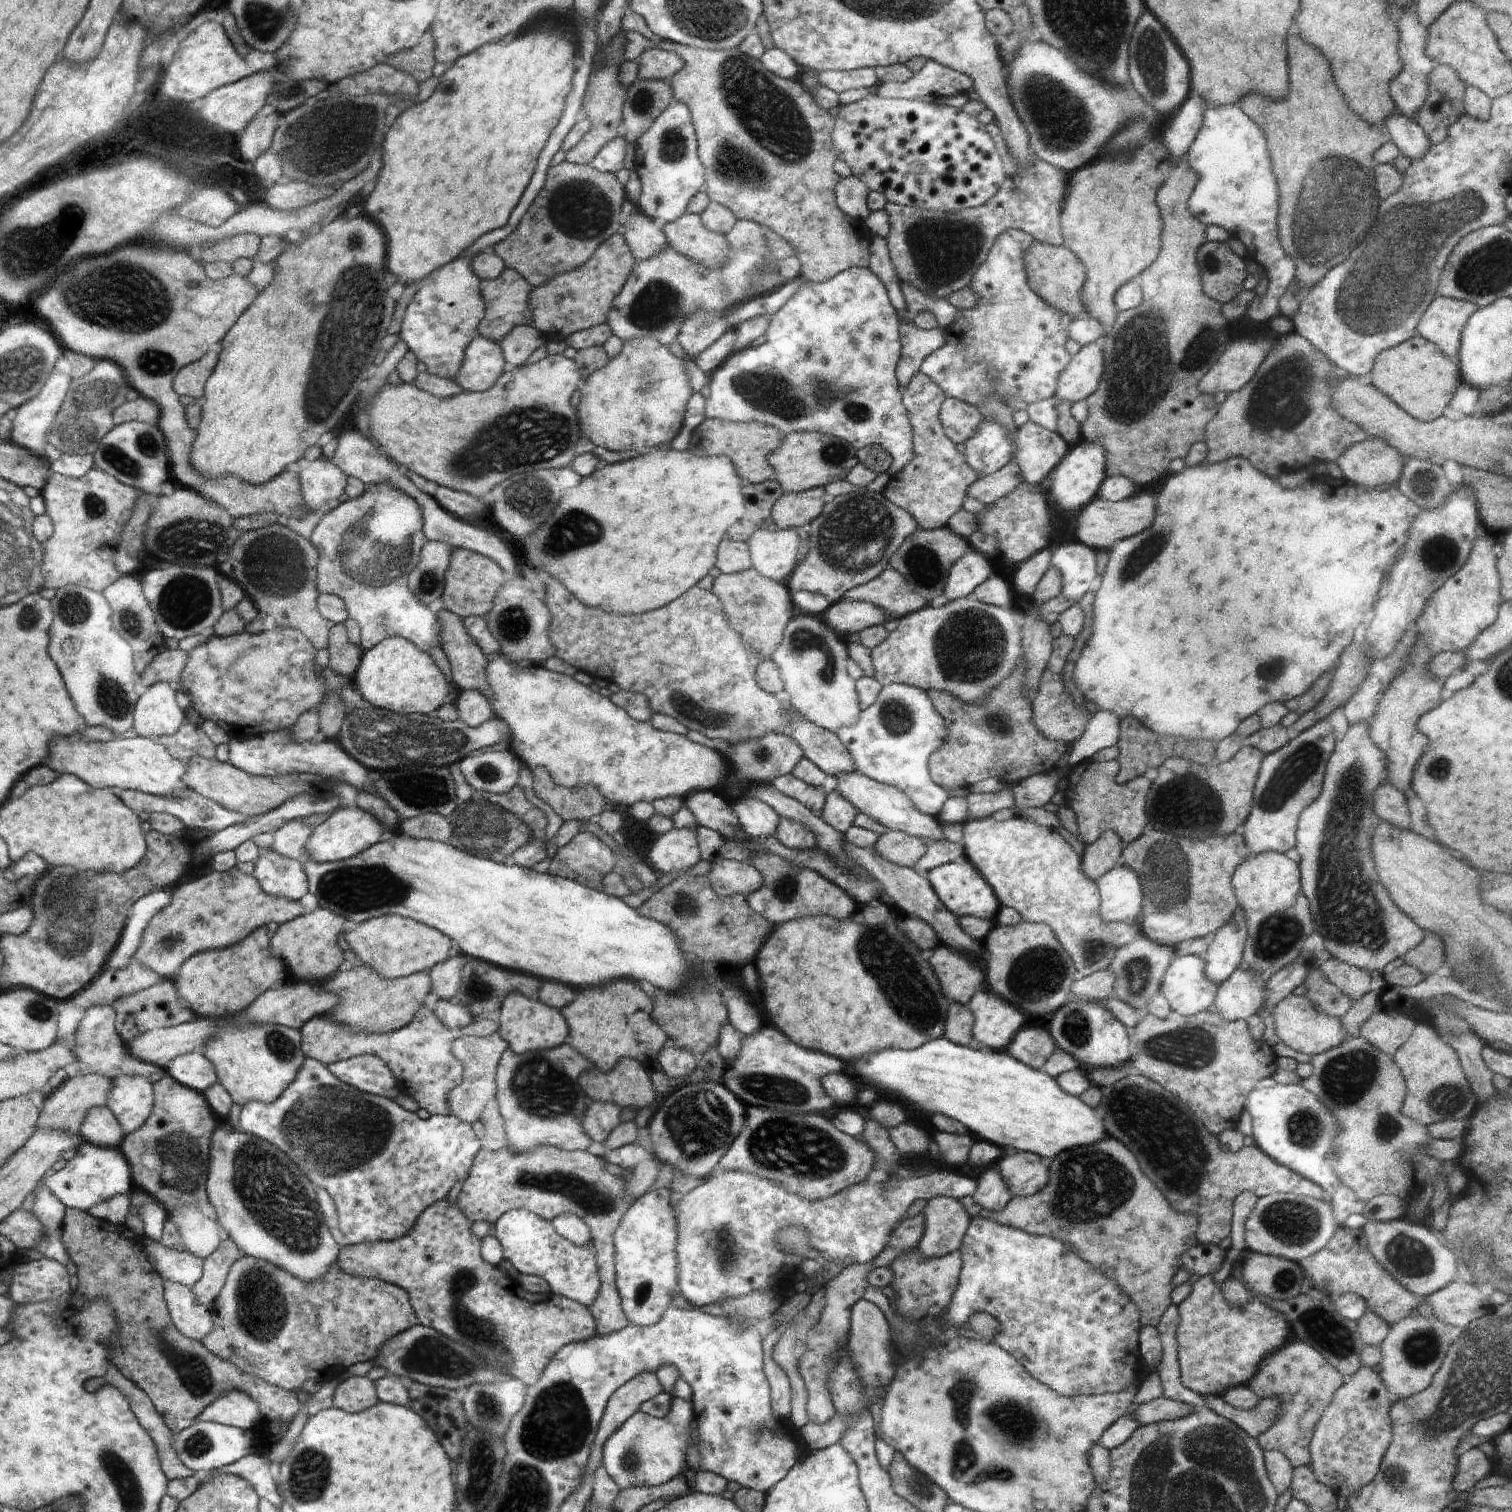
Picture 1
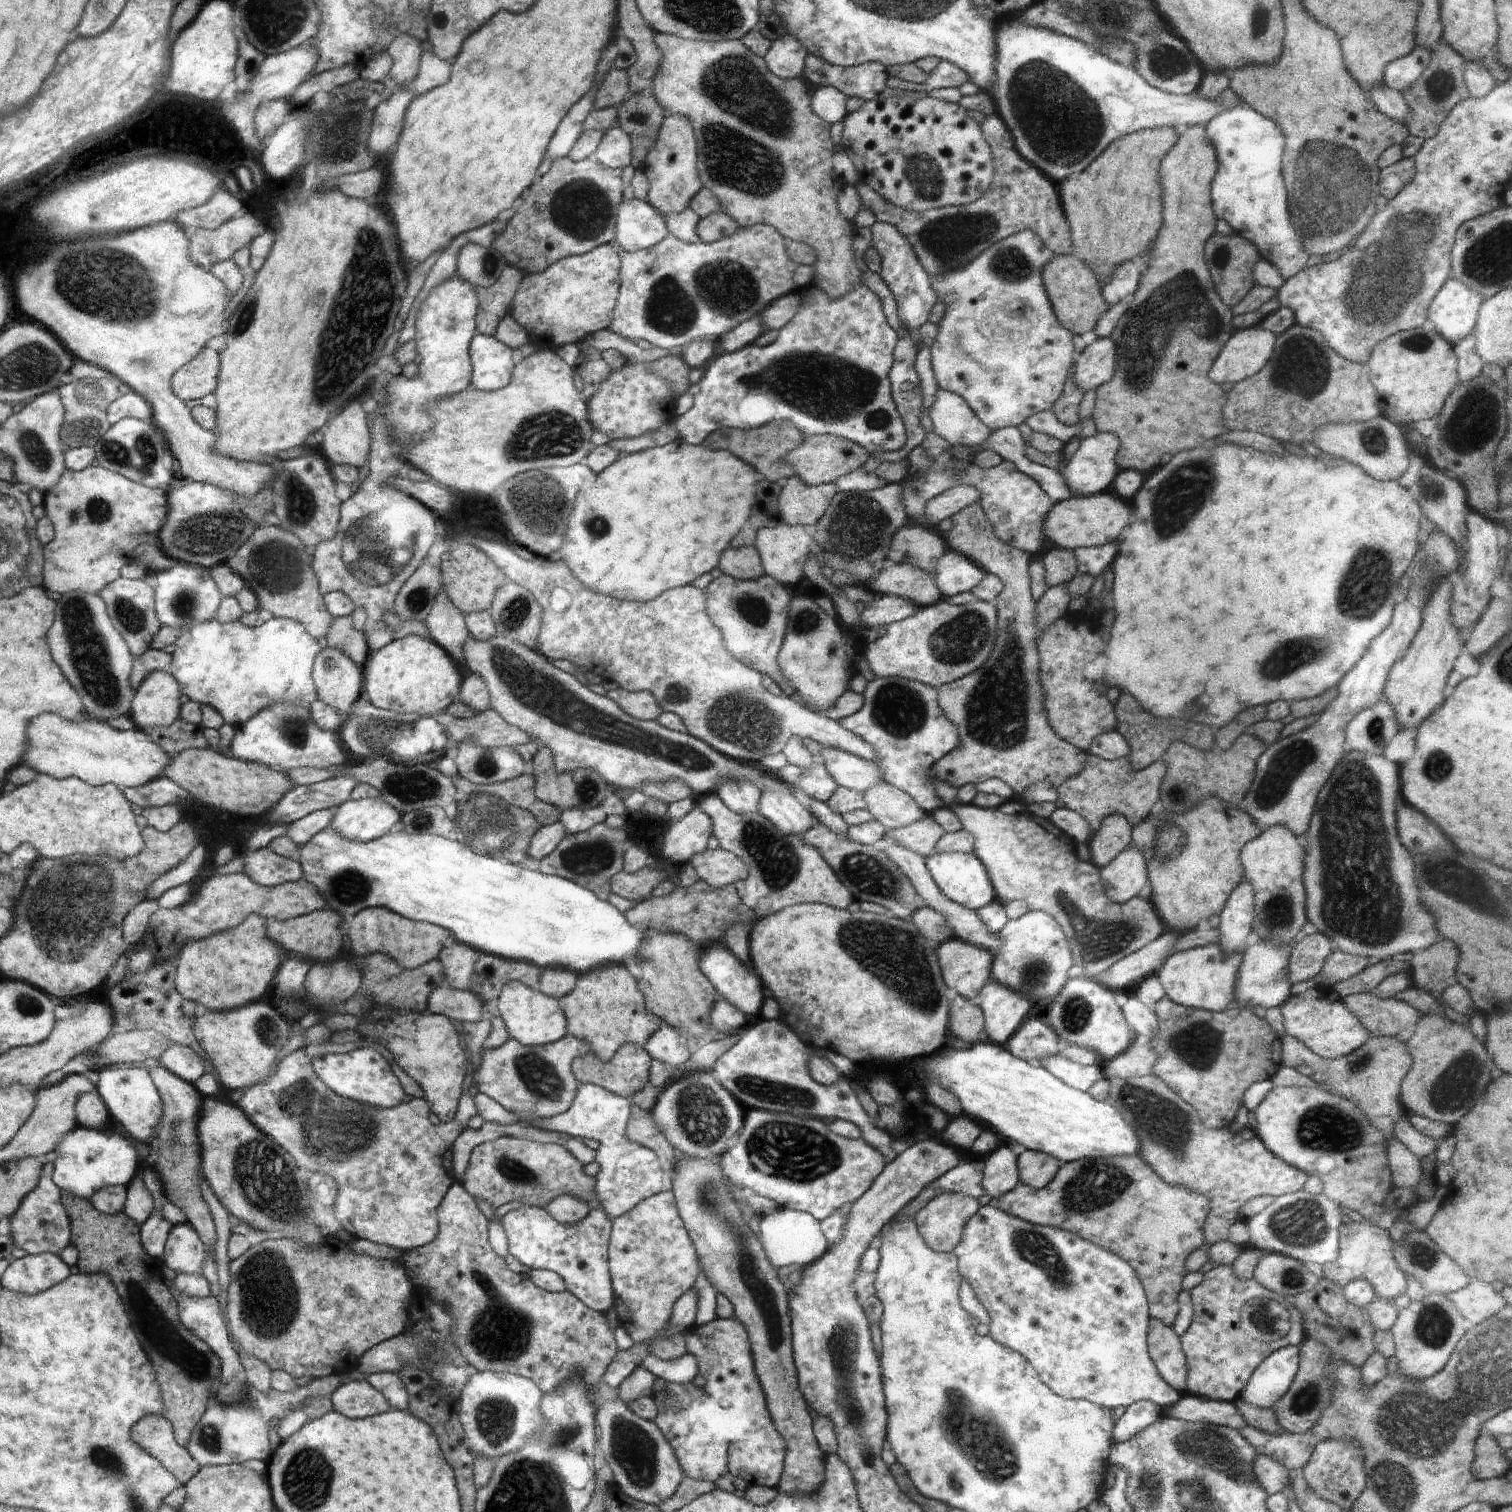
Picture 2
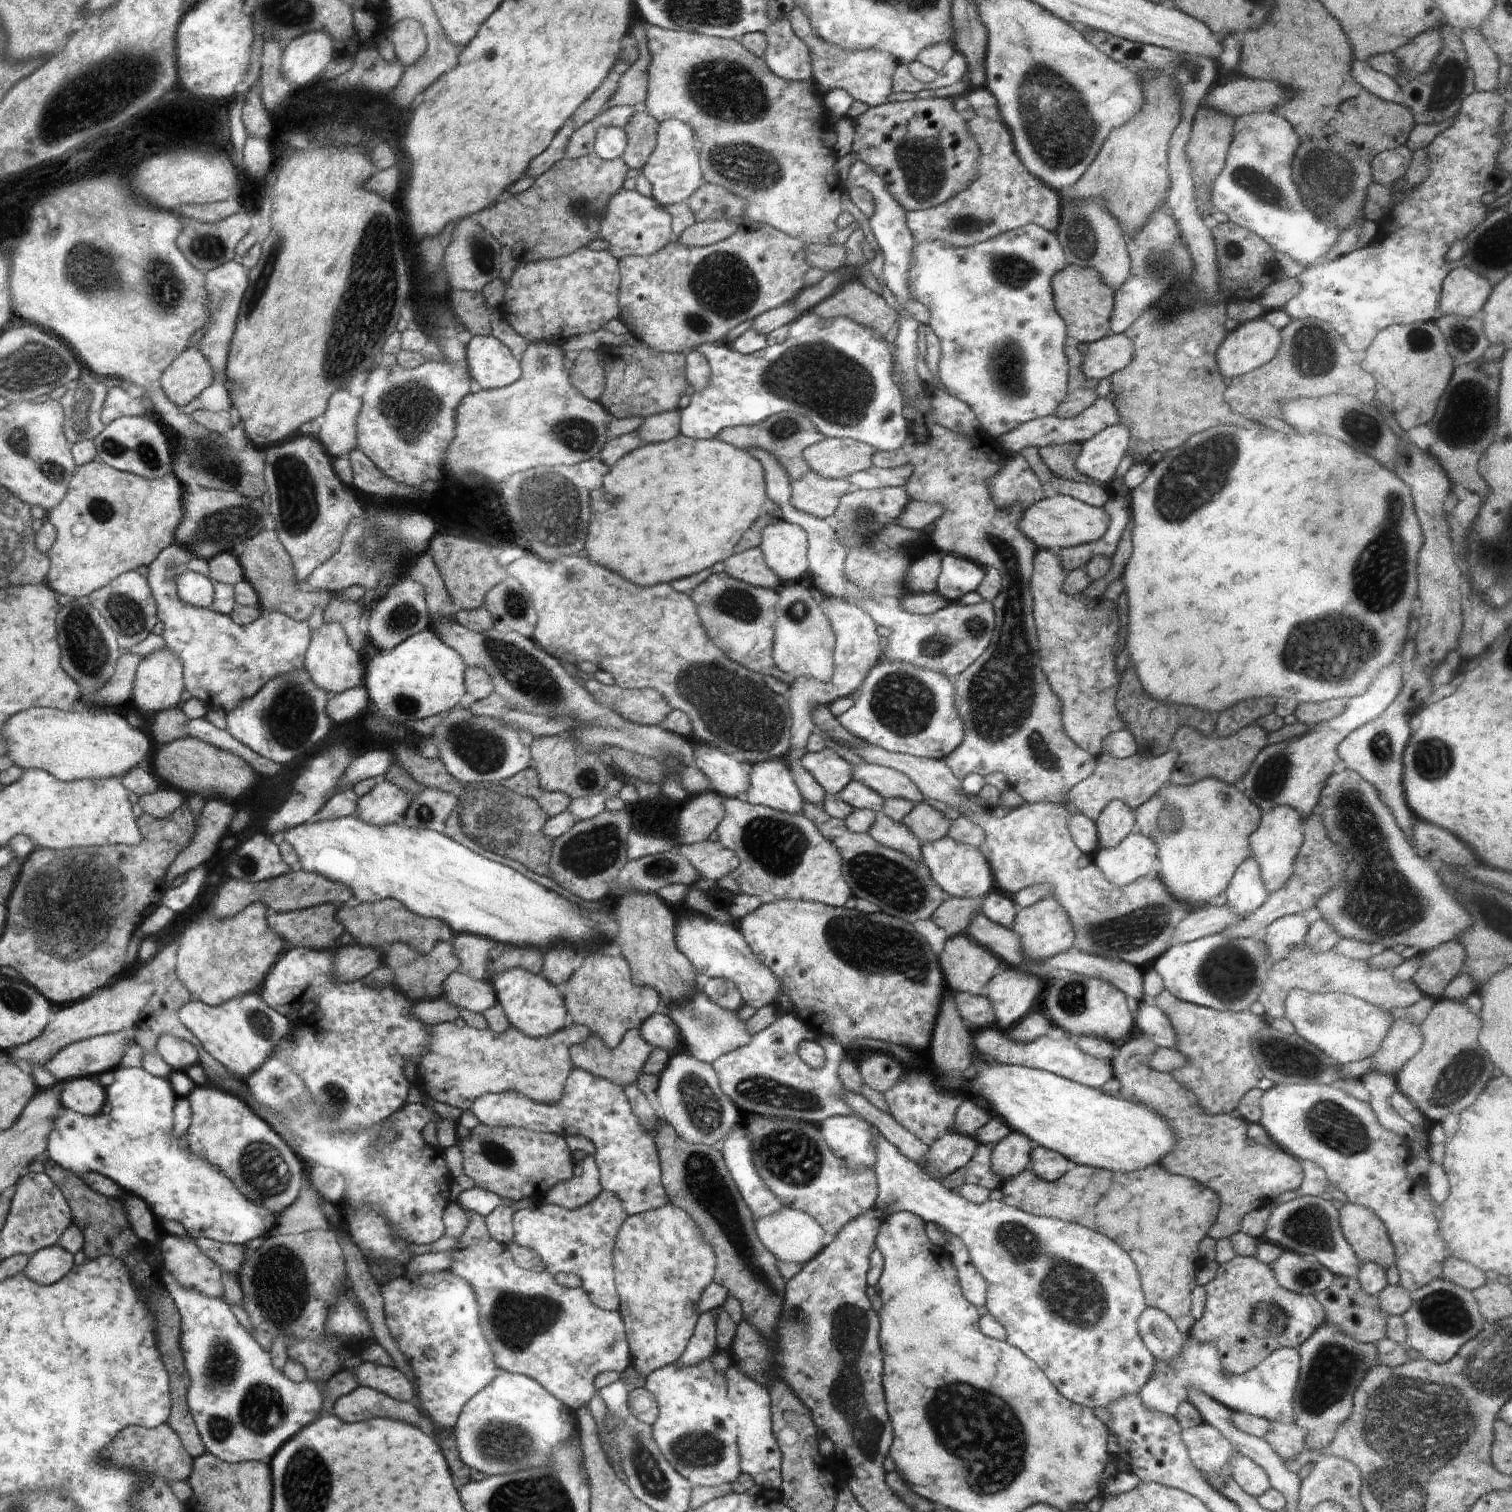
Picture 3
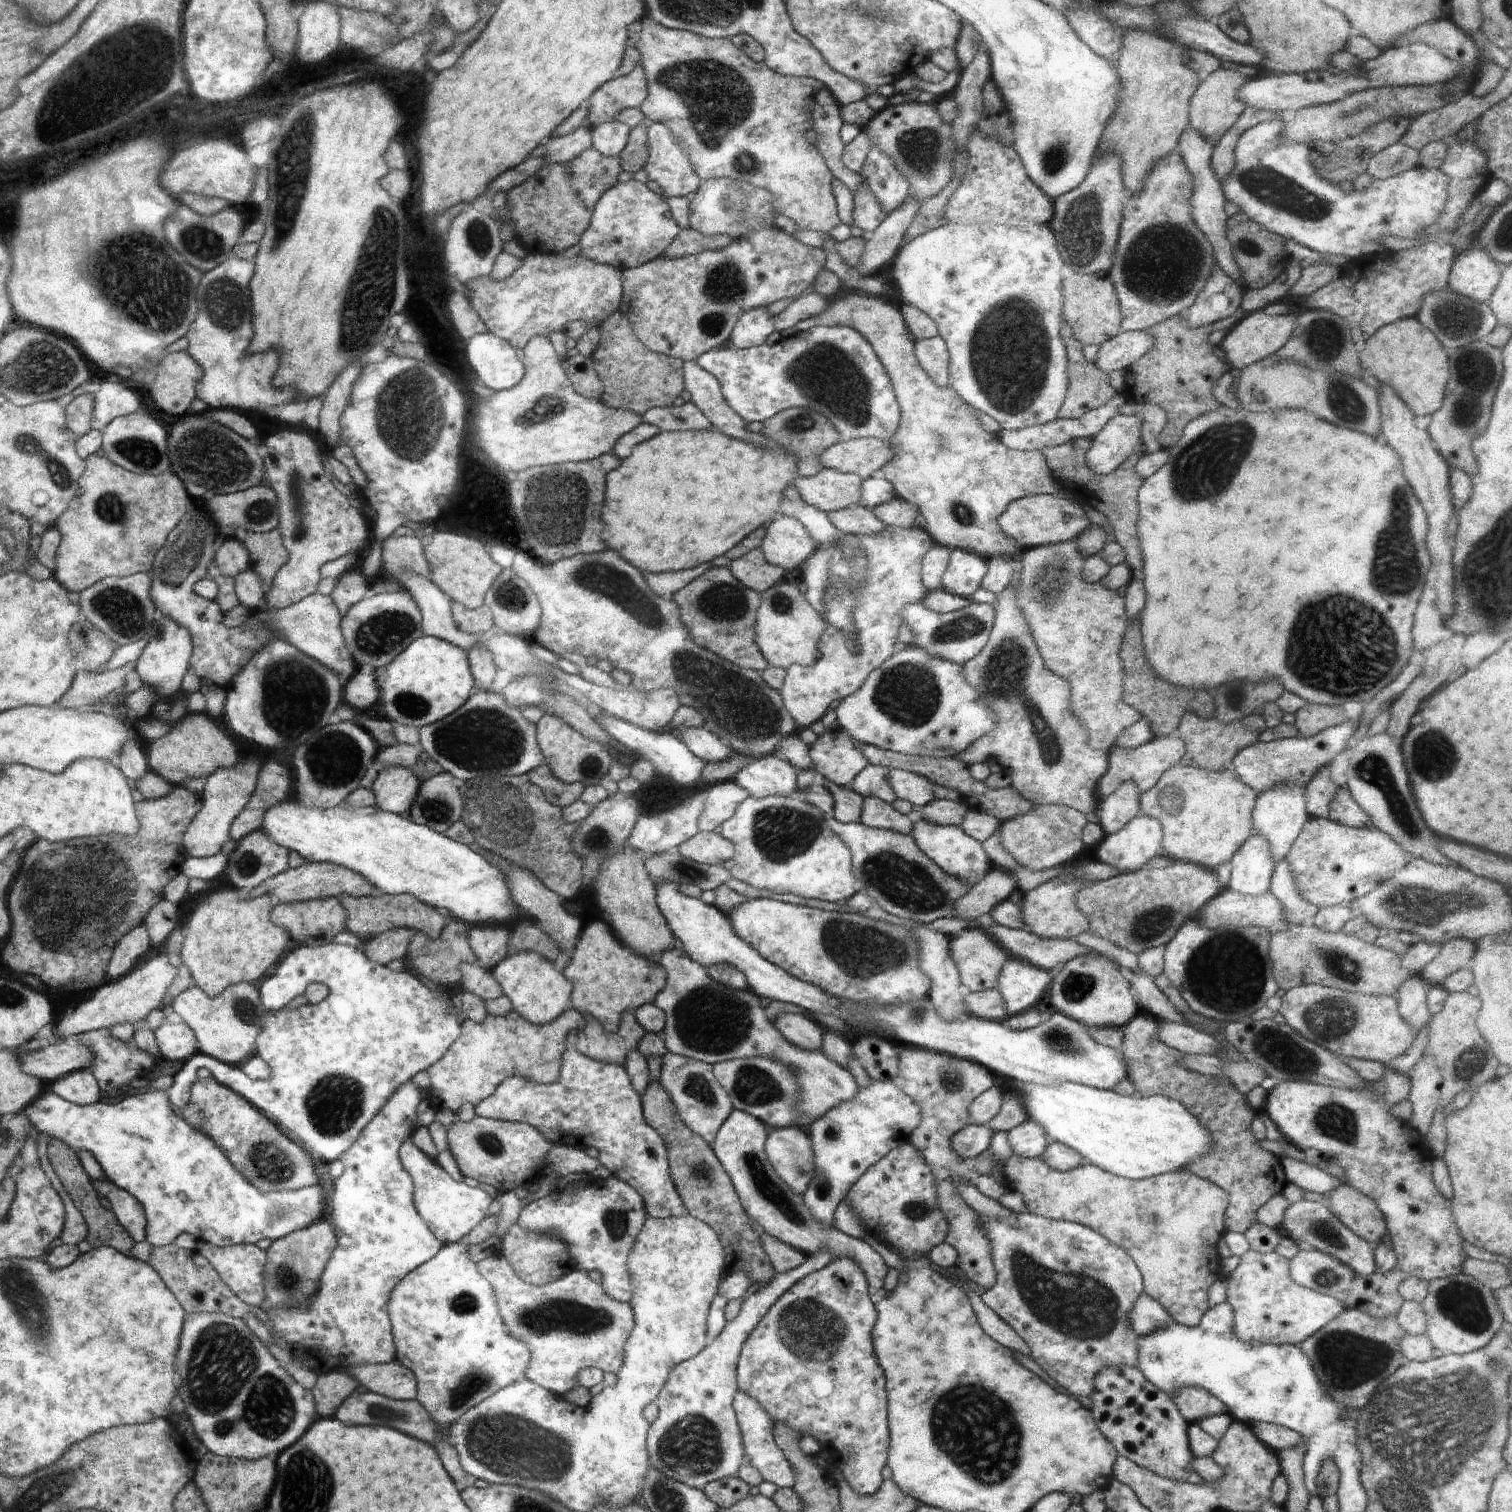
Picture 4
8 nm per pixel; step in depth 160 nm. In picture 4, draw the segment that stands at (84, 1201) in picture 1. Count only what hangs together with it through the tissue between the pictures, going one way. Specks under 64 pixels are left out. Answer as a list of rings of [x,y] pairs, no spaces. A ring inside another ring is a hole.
[[[49,1089],[46,1094],[43,1094],[38,1102],[34,1103],[31,1110],[28,1112],[29,1119],[31,1120],[32,1126],[36,1127],[38,1132],[46,1134],[50,1140],[52,1137],[64,1141],[71,1149],[75,1152],[86,1149],[92,1156],[98,1161],[98,1164],[102,1167],[105,1178],[110,1182],[113,1182],[118,1188],[125,1190],[128,1194],[131,1194],[140,1204],[144,1211],[147,1223],[145,1226],[146,1242],[152,1244],[152,1246],[166,1246],[172,1245],[174,1240],[179,1234],[186,1232],[190,1234],[192,1238],[197,1241],[200,1240],[205,1243],[210,1243],[212,1246],[227,1247],[232,1245],[256,1245],[258,1240],[262,1238],[268,1238],[268,1240],[277,1241],[279,1238],[284,1238],[290,1233],[294,1233],[297,1230],[305,1229],[307,1226],[313,1225],[318,1221],[325,1220],[325,1192],[323,1191],[322,1185],[312,1185],[310,1188],[302,1188],[302,1190],[279,1190],[279,1191],[266,1191],[260,1192],[256,1186],[250,1186],[240,1174],[238,1170],[234,1172],[234,1166],[228,1162],[228,1158],[224,1156],[222,1149],[218,1148],[214,1144],[214,1140],[211,1139],[206,1133],[196,1130],[191,1127],[180,1116],[174,1114],[174,1108],[170,1108],[170,1102],[166,1098],[167,1094],[165,1091],[155,1090],[154,1092],[144,1092],[138,1094],[138,1096],[124,1096],[124,1100],[116,1102],[116,1104],[100,1104],[102,1100],[91,1105],[79,1105],[61,1096],[58,1096],[53,1090]]]

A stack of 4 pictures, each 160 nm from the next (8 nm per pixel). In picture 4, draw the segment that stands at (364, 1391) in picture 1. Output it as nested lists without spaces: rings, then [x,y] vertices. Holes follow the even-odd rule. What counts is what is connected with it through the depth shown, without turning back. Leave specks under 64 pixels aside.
[[[354,1391],[344,1399],[334,1417],[341,1423],[345,1423],[346,1426],[350,1426],[350,1424],[382,1424],[382,1426],[390,1426],[390,1428],[402,1430],[404,1434],[410,1434],[410,1436],[414,1436],[414,1438],[418,1438],[422,1442],[428,1442],[428,1444],[434,1444],[437,1440],[437,1424],[434,1418],[430,1416],[425,1406],[422,1406],[422,1403],[416,1399],[399,1401],[372,1391]]]

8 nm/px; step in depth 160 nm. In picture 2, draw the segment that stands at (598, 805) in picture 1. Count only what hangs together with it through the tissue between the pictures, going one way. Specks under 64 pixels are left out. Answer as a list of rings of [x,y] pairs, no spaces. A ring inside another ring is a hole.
[[[537,747],[531,760],[532,774],[535,778],[535,795],[544,802],[556,805],[560,810],[580,808],[586,810],[602,804],[608,793],[616,789],[608,784],[595,770],[574,769],[559,773],[556,769],[553,752],[546,747]]]

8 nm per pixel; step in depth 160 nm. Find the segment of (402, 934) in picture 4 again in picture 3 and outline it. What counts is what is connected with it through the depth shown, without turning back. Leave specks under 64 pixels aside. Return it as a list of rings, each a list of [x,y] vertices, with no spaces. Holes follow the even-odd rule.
[[[345,945],[336,950],[335,977],[341,981],[362,980],[372,970],[384,964],[383,949]]]

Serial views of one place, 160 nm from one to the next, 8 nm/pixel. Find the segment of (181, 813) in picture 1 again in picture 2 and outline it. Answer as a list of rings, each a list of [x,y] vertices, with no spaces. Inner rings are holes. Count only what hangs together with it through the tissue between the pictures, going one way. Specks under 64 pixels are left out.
[[[163,775],[154,777],[152,781],[146,781],[143,785],[125,788],[124,794],[130,802],[142,808],[176,804],[180,798],[196,801],[187,793],[187,790]]]

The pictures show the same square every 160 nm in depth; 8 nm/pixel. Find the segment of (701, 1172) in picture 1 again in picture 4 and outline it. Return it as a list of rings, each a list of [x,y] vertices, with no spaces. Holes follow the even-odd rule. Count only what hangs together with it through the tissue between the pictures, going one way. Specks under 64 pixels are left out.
[[[670,1051],[662,1054],[660,1084],[670,1093],[681,1119],[690,1130],[698,1133],[711,1145],[718,1129],[733,1111],[727,1092],[718,1084],[710,1063],[685,1057]]]

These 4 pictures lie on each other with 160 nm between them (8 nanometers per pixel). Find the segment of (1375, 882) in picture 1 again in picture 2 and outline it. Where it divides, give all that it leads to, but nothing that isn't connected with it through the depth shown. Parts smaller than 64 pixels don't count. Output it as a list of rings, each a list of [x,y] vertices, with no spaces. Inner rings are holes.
[[[1346,752],[1317,794],[1315,812],[1308,827],[1310,847],[1305,856],[1303,884],[1307,892],[1307,918],[1335,942],[1335,949],[1351,955],[1390,962],[1394,954],[1419,953],[1440,936],[1432,914],[1420,906],[1419,886],[1414,880],[1414,860],[1406,854],[1396,834],[1394,810],[1398,802],[1398,770],[1385,756]]]

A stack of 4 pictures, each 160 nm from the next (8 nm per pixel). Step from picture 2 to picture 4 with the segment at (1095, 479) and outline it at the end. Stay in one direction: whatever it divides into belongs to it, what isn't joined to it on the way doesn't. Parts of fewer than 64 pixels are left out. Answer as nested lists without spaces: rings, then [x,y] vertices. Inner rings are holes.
[[[1114,415],[1104,425],[1104,428],[1091,439],[1092,444],[1086,453],[1088,468],[1096,474],[1103,475],[1116,470],[1128,457],[1143,448],[1140,429],[1143,420],[1138,415]]]

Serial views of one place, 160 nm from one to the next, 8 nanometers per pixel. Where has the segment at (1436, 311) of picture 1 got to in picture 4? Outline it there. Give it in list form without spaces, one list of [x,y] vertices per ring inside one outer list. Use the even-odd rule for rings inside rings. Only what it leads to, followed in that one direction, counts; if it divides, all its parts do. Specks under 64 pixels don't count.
[[[1480,248],[1455,255],[1447,280],[1448,287],[1464,296],[1487,302],[1496,290],[1505,266]]]

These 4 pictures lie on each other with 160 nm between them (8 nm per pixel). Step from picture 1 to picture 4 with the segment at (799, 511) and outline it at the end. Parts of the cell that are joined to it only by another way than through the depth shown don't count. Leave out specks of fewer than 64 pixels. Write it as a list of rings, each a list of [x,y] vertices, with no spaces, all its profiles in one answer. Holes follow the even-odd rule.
[[[824,468],[813,477],[799,476],[794,486],[804,501],[828,512],[858,505],[862,481],[858,474]]]

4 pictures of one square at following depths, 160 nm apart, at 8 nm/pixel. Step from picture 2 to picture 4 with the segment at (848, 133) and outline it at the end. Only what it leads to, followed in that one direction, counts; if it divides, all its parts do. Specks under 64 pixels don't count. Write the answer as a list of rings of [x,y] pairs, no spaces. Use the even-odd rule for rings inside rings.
[[[916,100],[910,102],[910,104],[888,104],[885,108],[875,113],[864,130],[870,137],[872,145],[878,145],[880,149],[896,161],[897,167],[909,180],[910,194],[914,193],[920,200],[935,195],[951,179],[953,156],[955,155],[951,126],[942,122],[935,102],[920,103]]]

